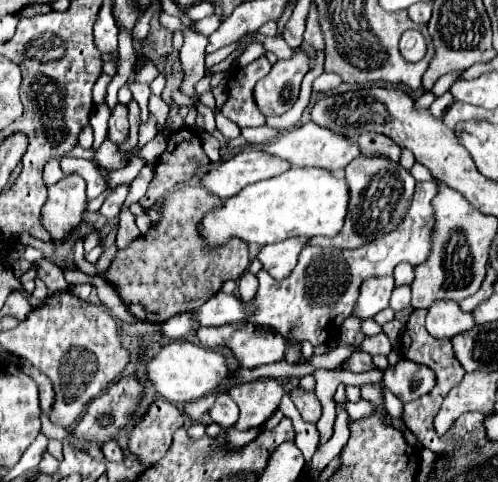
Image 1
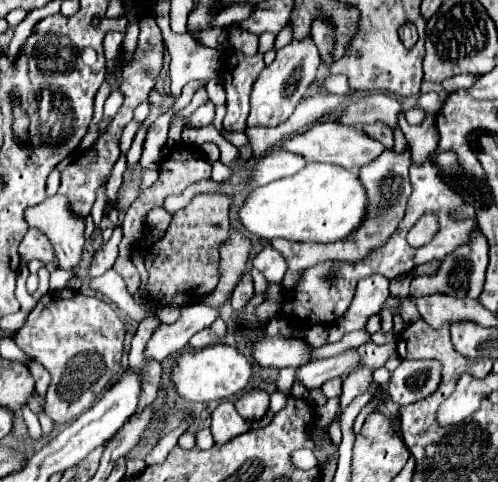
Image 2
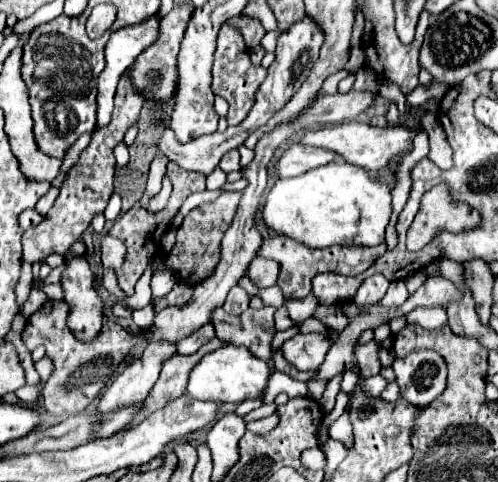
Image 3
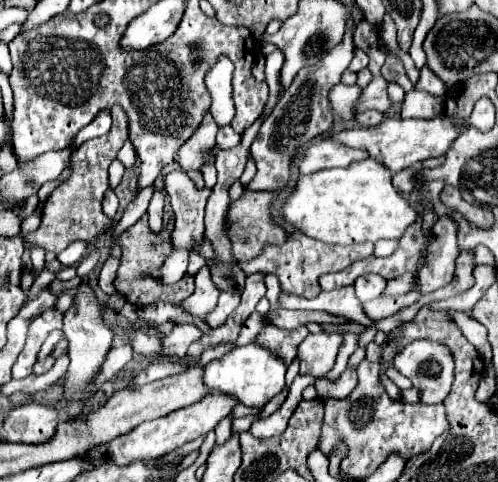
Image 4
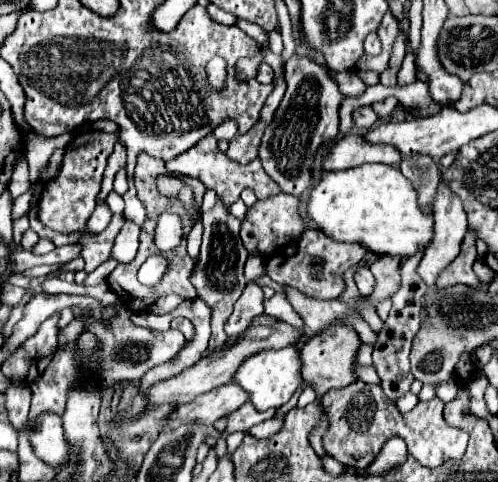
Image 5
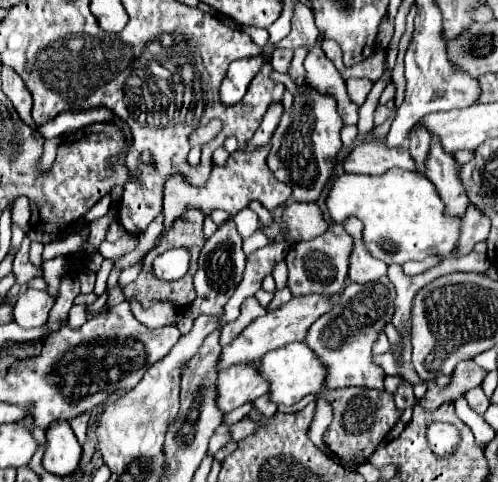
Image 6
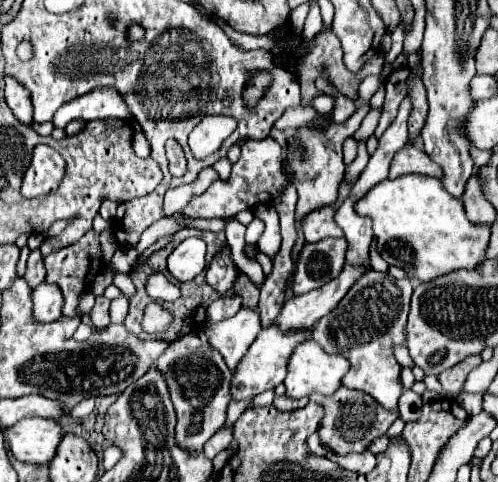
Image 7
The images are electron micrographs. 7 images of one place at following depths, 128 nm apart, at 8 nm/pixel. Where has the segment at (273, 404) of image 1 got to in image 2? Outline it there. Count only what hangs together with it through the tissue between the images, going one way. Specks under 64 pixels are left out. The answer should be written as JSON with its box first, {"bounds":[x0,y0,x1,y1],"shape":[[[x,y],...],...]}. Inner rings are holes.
{"bounds":[234,390,269,422],"shape":[[[250,390],[244,396],[240,396],[240,400],[234,402],[236,410],[250,422],[260,420],[269,408],[269,394],[264,390]]]}

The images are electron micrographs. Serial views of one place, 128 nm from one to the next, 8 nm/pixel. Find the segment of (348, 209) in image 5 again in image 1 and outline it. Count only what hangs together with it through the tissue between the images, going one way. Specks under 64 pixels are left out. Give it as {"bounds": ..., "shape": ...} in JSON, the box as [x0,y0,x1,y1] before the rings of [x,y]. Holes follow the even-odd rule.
{"bounds":[200,168,350,246],"shape":[[[292,168],[276,178],[268,178],[240,194],[224,200],[224,206],[212,210],[200,224],[206,246],[220,246],[230,238],[254,242],[260,246],[280,242],[294,236],[336,236],[348,214],[350,190],[344,178],[324,168]]]}

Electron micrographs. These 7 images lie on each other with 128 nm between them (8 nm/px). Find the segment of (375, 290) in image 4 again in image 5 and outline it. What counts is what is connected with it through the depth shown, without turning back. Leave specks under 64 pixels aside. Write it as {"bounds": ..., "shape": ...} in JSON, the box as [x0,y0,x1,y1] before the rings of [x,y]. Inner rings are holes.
{"bounds":[354,266,374,296],"shape":[[[360,266],[356,270],[356,274],[354,274],[354,282],[356,282],[360,294],[368,296],[372,292],[372,288],[374,288],[374,276],[370,272],[370,266]]]}

